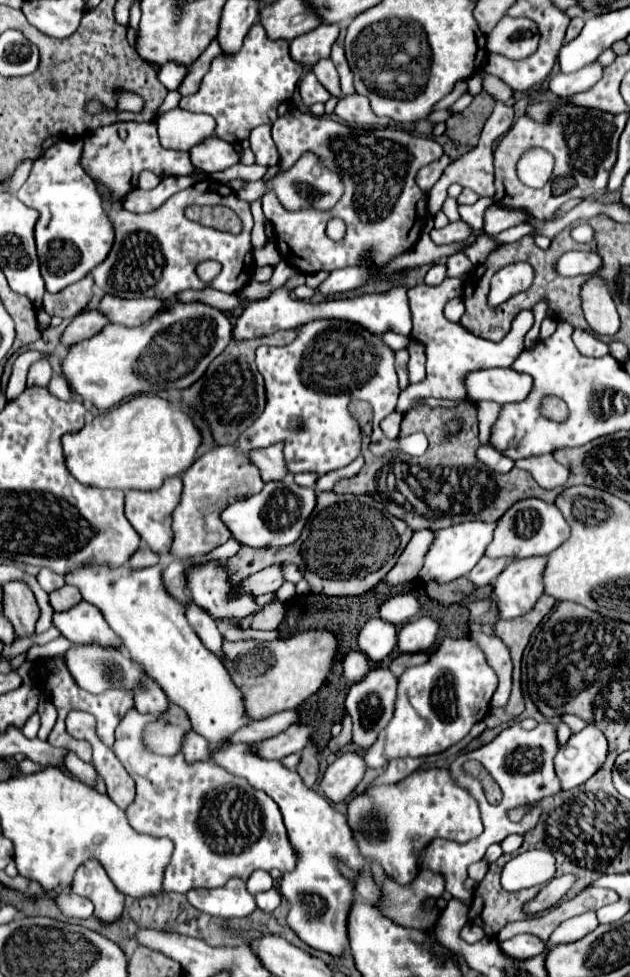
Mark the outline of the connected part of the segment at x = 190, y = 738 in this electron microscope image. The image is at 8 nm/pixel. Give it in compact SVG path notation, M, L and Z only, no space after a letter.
M188 733L186 735L186 741L184 743L188 743L186 747L184 747L184 759L188 761L188 763L196 763L196 761L208 761L210 757L208 757L208 741L204 739L204 737L200 737L198 733Z

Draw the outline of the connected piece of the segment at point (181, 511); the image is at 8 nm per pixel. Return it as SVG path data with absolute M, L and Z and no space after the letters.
M234 445L214 447L212 451L198 457L190 469L182 473L182 497L180 505L172 511L172 547L170 555L176 559L192 559L210 553L214 547L226 543L230 539L228 529L220 521L220 511L228 507L232 501L250 497L264 487L258 469L242 455Z

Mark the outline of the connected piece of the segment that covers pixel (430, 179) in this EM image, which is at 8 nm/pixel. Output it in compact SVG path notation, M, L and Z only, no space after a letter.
M442 155L440 159L436 159L436 161L432 161L430 165L422 167L422 169L418 171L418 175L416 175L418 187L420 187L422 191L430 191L432 185L440 179L442 171L444 171L448 165L450 165L450 157L448 157L448 155Z

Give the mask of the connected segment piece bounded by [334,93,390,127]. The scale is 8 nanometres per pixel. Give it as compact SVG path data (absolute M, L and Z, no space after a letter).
M358 93L342 97L334 113L348 123L366 123L366 125L378 125L378 127L386 127L390 123L388 117L374 115L374 111L370 109L370 101Z

